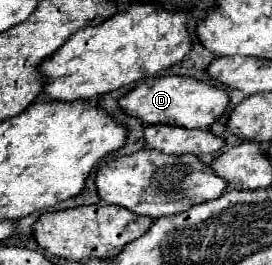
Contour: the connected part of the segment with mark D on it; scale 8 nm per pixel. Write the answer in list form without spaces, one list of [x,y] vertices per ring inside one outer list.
[[[150,77],[140,81],[132,91],[118,99],[120,109],[142,121],[144,125],[168,123],[184,129],[208,129],[228,107],[228,95],[222,89],[206,85],[190,77]]]

